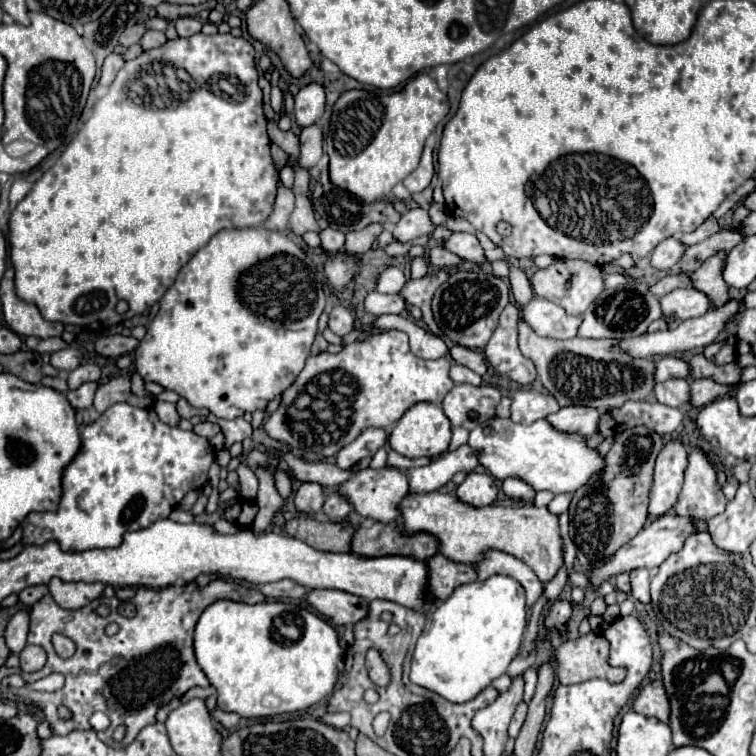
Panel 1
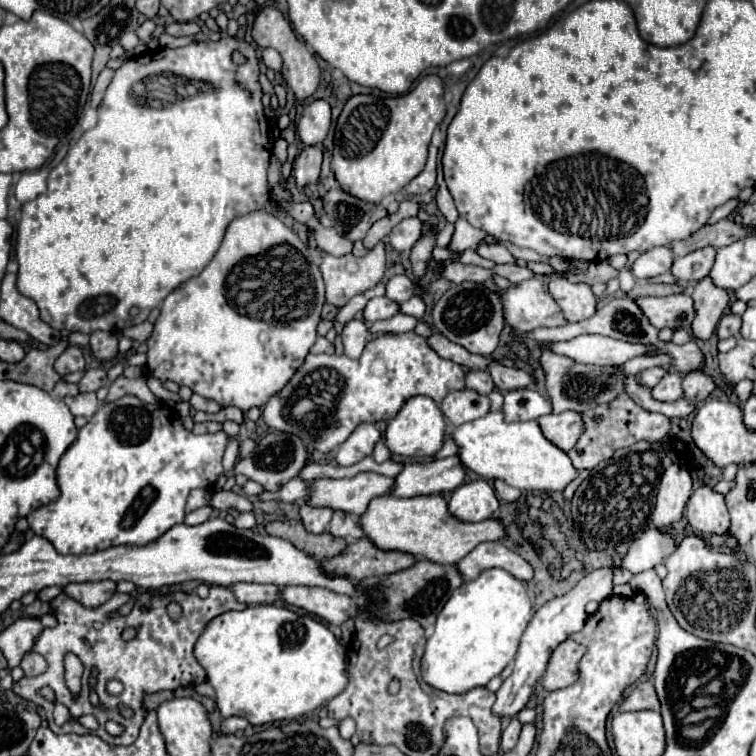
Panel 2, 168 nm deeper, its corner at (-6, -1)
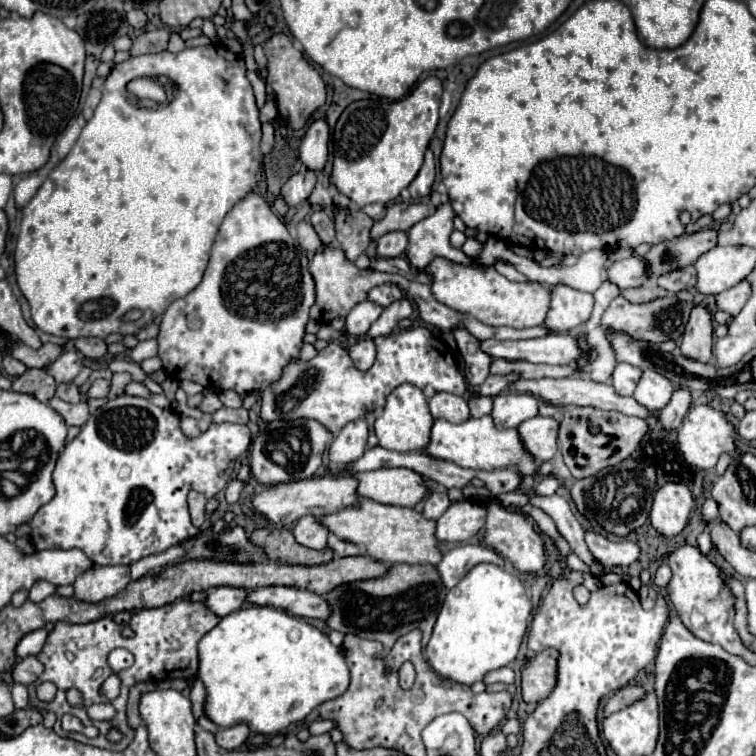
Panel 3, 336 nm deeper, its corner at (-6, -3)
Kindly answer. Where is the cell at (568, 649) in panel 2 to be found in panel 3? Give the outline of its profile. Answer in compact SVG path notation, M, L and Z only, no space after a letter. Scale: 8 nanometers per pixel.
M544 649L536 653L522 669L522 699L526 703L540 703L546 699L554 685L556 685L556 661L558 661L558 651L556 649Z

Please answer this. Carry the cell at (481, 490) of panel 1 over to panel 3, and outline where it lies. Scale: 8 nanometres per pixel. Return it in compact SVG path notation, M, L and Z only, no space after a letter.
M476 499L454 501L436 521L436 539L440 543L464 543L486 523L486 509Z

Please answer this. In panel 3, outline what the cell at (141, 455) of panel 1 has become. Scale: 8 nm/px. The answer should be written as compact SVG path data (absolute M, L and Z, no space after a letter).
M116 397L98 407L78 437L70 441L52 473L56 495L34 515L30 539L38 551L42 549L80 549L96 565L132 565L142 557L156 555L172 547L176 541L196 533L190 521L186 495L190 489L216 497L232 479L234 463L246 455L250 447L250 429L236 423L212 423L206 433L188 439L180 431L180 419L170 409L160 409L142 397Z

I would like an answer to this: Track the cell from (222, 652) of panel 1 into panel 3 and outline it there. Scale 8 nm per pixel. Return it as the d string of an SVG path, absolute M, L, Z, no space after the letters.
M242 607L210 629L198 643L200 665L196 679L206 687L204 713L218 727L234 727L246 723L250 731L276 735L289 725L302 721L314 707L340 697L350 684L350 673L342 649L334 647L330 639L314 625L300 617L274 607Z

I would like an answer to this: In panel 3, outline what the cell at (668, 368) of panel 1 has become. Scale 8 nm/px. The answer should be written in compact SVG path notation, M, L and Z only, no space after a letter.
M618 363L614 367L610 383L612 383L612 387L616 389L618 395L630 397L634 393L634 389L636 389L636 383L638 383L640 375L642 375L642 371L638 367L634 367L630 363Z

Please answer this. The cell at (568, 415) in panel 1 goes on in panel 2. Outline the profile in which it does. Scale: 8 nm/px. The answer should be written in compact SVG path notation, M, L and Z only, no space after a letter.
M576 411L542 415L538 423L546 439L550 439L554 445L558 445L564 451L570 451L574 443L578 443L582 431L586 431L586 427L582 427L582 415Z

